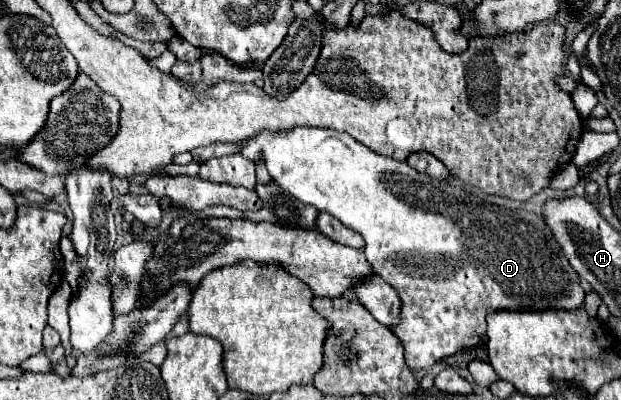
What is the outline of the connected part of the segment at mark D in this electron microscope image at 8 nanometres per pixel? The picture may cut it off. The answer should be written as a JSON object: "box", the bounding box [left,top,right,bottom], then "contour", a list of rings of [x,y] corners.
{"box":[242,128,586,372],"contour":[[[294,128],[294,130],[288,130],[288,132],[262,132],[256,138],[248,140],[242,148],[242,156],[246,156],[252,162],[256,162],[260,158],[260,154],[266,160],[266,168],[268,168],[270,176],[284,188],[284,192],[296,196],[304,204],[312,204],[320,212],[326,210],[328,214],[338,218],[344,226],[362,234],[362,238],[366,240],[364,254],[366,254],[370,266],[374,268],[374,272],[378,276],[382,276],[398,292],[398,296],[402,300],[400,324],[396,324],[396,328],[392,328],[392,332],[402,342],[402,346],[406,350],[406,364],[414,372],[428,370],[432,364],[436,364],[444,356],[458,354],[462,348],[476,348],[478,344],[486,344],[488,342],[486,316],[490,312],[498,312],[498,310],[516,310],[516,312],[526,312],[526,310],[578,310],[584,304],[586,294],[584,294],[584,290],[578,282],[578,272],[568,264],[568,258],[564,256],[564,252],[556,244],[556,240],[554,240],[554,250],[552,250],[552,230],[548,228],[544,218],[540,214],[524,210],[522,206],[518,206],[510,198],[480,192],[478,188],[472,188],[472,186],[468,186],[468,184],[464,184],[462,180],[456,180],[456,178],[432,180],[428,174],[410,168],[406,162],[398,162],[398,160],[392,160],[388,156],[380,156],[376,152],[370,152],[366,146],[356,142],[352,136],[336,132],[336,130],[328,130],[328,128]]]}

